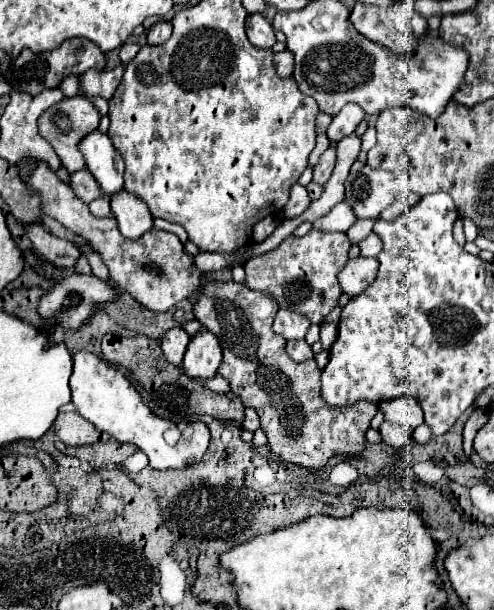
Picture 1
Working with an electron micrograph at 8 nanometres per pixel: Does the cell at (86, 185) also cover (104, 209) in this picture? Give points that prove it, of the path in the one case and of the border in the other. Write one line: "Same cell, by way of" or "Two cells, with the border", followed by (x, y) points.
Two cells, with the border (89, 204), (92, 201), (94, 201), (94, 199), (99, 199), (101, 196), (105, 196)

